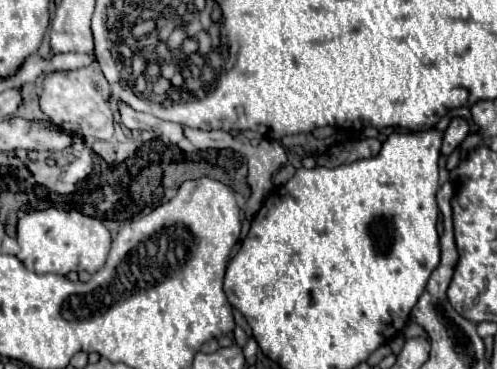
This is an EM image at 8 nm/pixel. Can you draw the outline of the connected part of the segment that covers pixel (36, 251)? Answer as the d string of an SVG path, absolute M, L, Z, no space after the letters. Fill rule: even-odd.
M55 207L25 213L17 223L16 238L21 247L17 259L29 271L39 275L41 273L67 275L69 271L95 273L105 265L111 247L111 235L99 219L87 217L79 211L63 211Z

